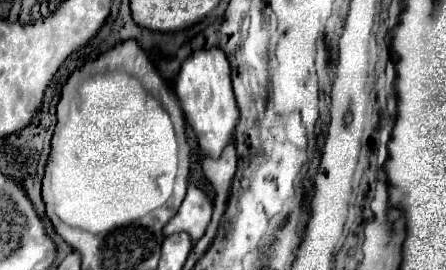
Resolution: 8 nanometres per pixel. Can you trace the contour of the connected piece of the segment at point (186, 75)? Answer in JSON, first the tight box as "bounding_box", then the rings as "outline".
{"bounding_box":[175,46,239,158],"outline":[[[213,46],[213,48],[203,48],[203,50],[193,52],[179,70],[175,92],[185,112],[187,124],[197,134],[201,152],[205,156],[219,158],[227,142],[233,140],[235,126],[239,122],[239,108],[235,104],[233,86],[231,86],[231,68],[223,50]]]}

